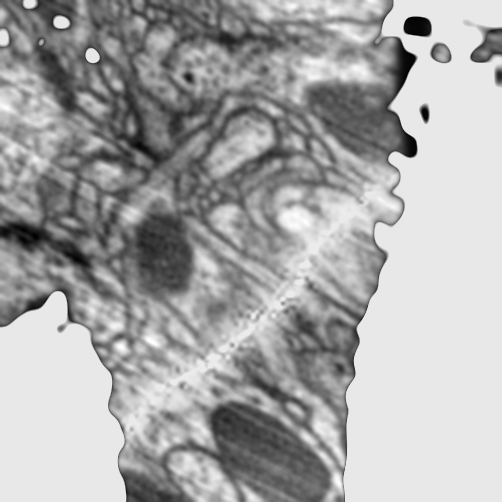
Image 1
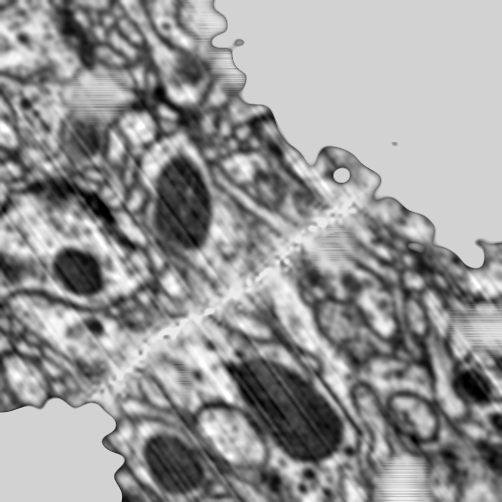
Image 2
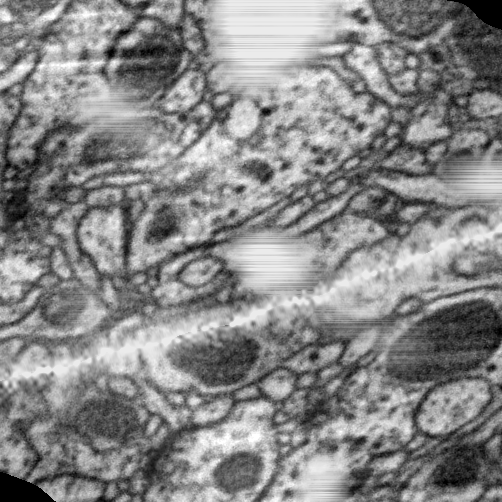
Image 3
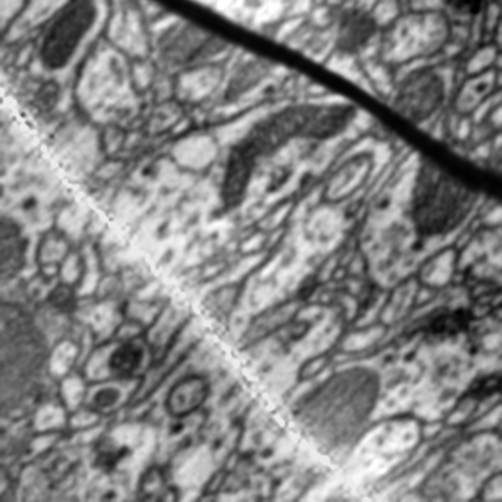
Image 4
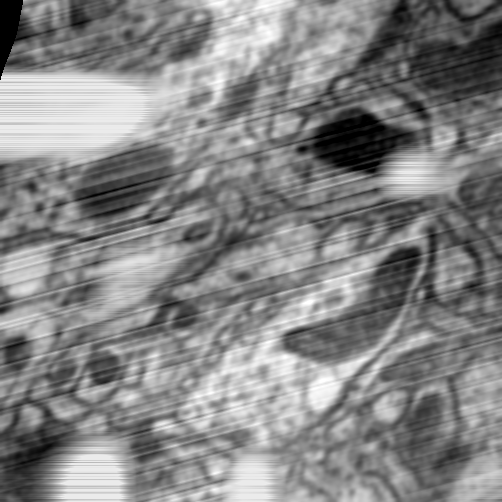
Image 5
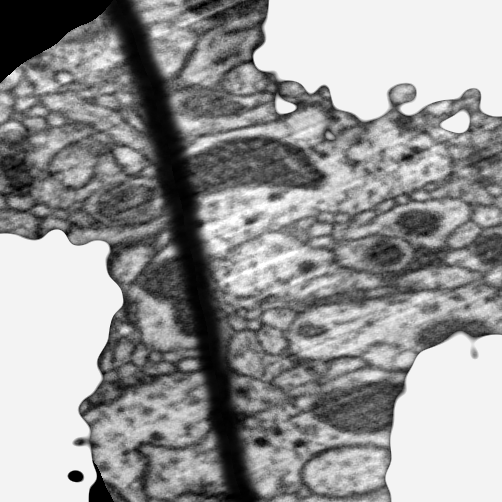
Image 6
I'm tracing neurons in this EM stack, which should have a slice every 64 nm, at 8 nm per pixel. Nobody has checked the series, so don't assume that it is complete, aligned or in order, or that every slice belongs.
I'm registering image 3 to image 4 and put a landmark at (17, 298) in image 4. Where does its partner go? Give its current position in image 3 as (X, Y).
(446, 40)

